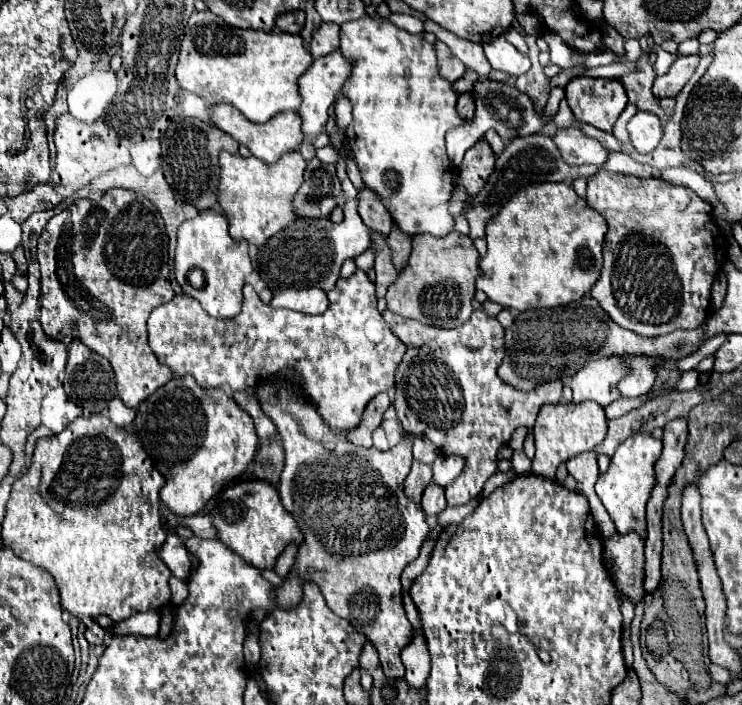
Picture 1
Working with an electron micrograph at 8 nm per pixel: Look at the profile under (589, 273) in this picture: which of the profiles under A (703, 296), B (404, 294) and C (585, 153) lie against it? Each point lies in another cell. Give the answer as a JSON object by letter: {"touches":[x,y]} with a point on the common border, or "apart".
{"A":{"touches":[603,240]},"B":{"touches":[478,275]},"C":"apart"}

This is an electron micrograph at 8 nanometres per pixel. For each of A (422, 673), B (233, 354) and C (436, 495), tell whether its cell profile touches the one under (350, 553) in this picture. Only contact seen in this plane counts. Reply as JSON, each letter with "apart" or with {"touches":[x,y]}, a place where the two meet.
{"A":{"touches":[401,658]},"B":{"touches":[321,415]},"C":{"touches":[423,512]}}

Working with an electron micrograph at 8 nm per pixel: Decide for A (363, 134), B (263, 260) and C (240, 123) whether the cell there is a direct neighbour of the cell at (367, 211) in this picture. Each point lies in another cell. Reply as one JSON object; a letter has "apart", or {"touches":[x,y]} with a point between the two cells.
{"A":{"touches":[383,204]},"B":{"touches":[359,214]},"C":"apart"}

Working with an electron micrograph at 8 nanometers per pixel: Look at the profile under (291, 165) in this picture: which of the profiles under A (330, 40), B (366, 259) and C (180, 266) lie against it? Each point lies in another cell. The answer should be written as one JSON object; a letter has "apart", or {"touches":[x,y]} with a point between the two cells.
{"A":"apart","B":"apart","C":{"touches":[228,228]}}

